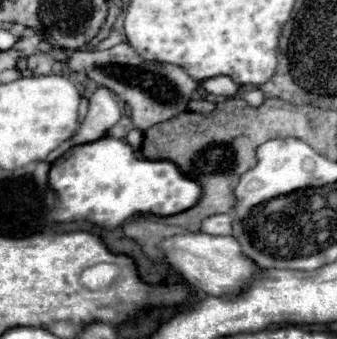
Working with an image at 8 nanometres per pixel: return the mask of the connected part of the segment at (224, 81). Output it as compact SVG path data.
M215 76L203 82L205 92L215 94L215 96L223 96L223 98L233 98L239 92L239 84L235 84L229 76Z

